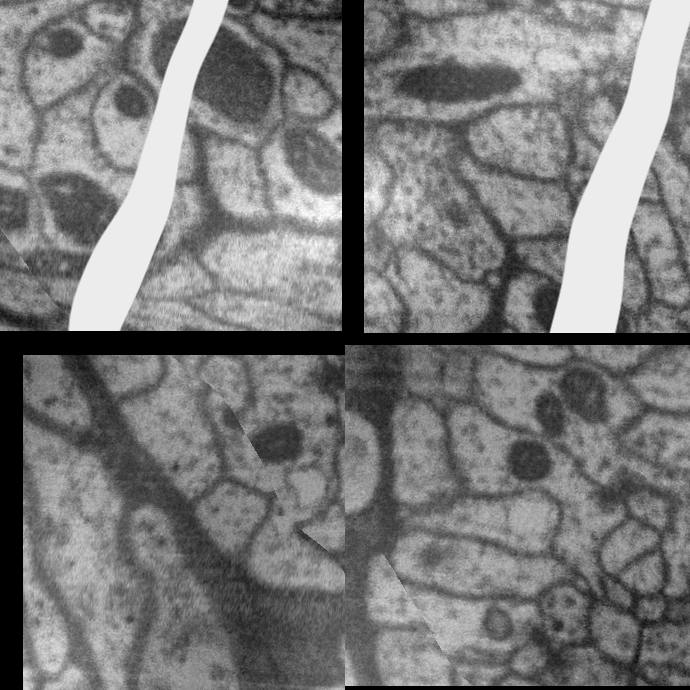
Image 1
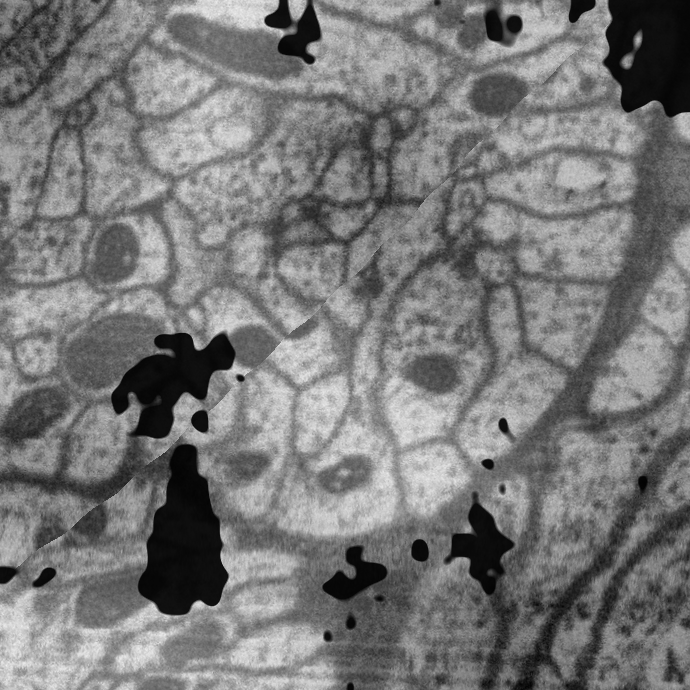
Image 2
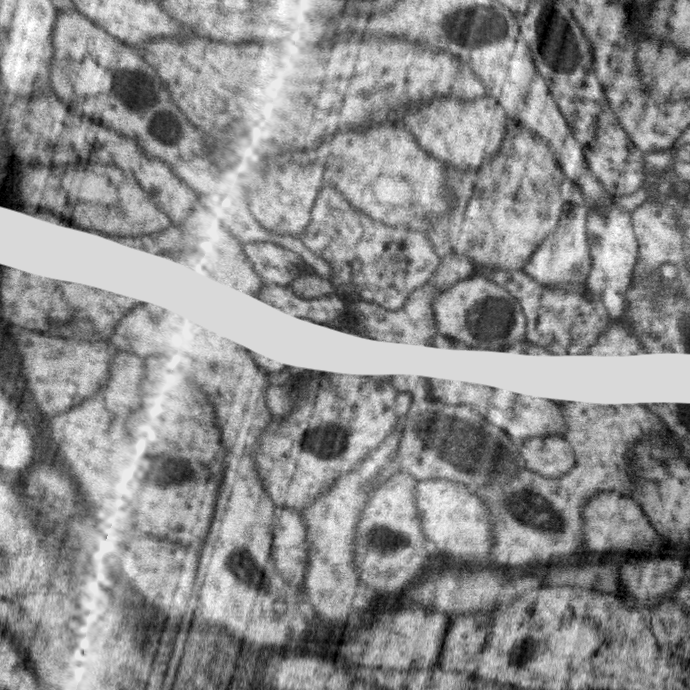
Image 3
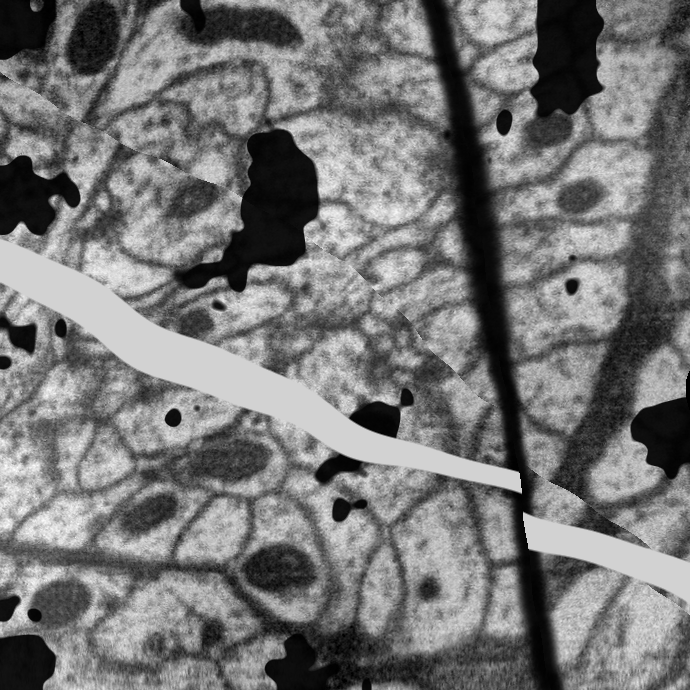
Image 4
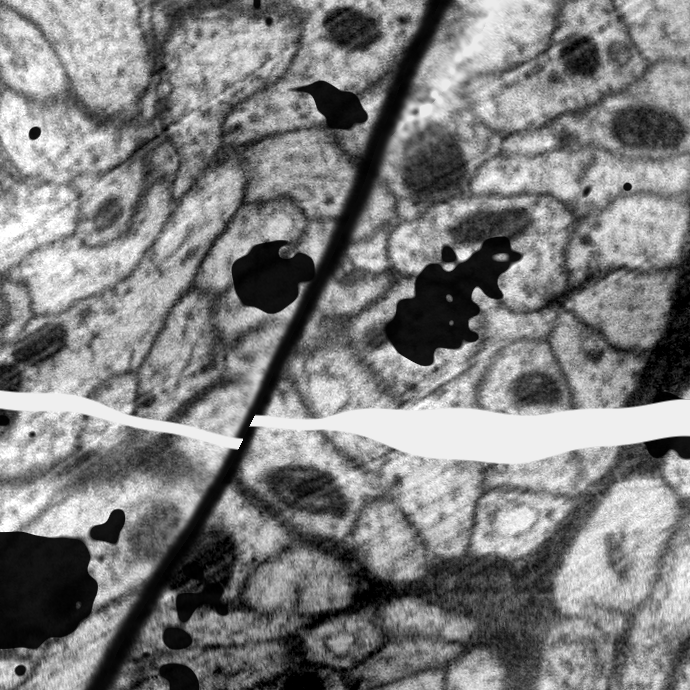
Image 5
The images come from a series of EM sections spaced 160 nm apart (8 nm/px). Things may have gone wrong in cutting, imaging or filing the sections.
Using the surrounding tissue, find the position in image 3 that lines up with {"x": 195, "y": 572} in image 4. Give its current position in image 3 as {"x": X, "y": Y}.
{"x": 453, "y": 548}

